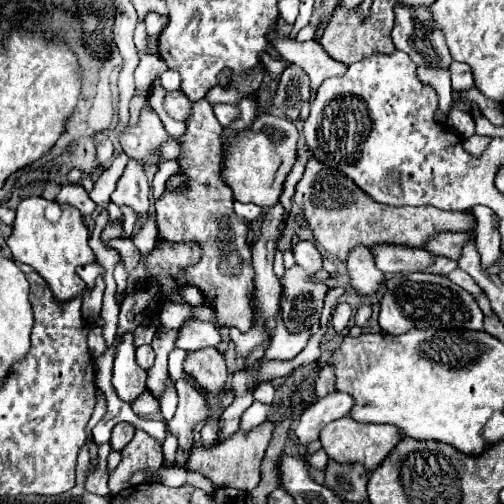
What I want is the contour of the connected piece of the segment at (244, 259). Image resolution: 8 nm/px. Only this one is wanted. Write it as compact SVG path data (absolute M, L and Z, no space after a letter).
M206 100L194 102L192 120L188 120L188 130L180 144L184 152L178 156L180 170L188 174L186 188L182 192L164 192L160 200L156 200L156 222L158 236L170 242L186 242L198 240L202 246L202 260L196 268L188 268L178 282L192 284L200 288L204 294L204 302L212 306L220 322L226 326L236 326L240 332L250 330L252 322L252 296L254 296L254 268L252 268L252 252L246 242L248 224L242 222L234 210L234 196L228 184L222 180L222 144L218 124L212 106Z

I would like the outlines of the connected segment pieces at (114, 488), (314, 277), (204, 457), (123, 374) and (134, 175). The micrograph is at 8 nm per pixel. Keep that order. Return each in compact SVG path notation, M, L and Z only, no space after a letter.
M136 430L132 442L122 450L122 460L116 470L110 472L110 494L116 496L130 488L130 478L136 472L156 472L162 466L162 446L144 430Z
M292 266L282 276L282 298L280 310L284 324L290 332L302 332L320 320L320 312L326 298L326 280L330 274L318 270L314 274L300 266Z
M268 422L268 424L262 424L260 428L248 432L248 436L236 432L232 438L228 438L226 442L216 444L214 448L196 446L190 456L186 456L182 450L178 450L176 466L188 464L190 470L204 472L218 488L236 488L236 490L242 490L242 492L250 494L260 484L260 466L262 466L262 458L266 454L266 448L272 440L274 428L276 428L276 424Z
M128 332L116 346L112 384L118 396L140 396L146 390L146 372L136 362L134 334Z
M128 160L128 166L124 174L120 176L116 190L112 192L112 202L114 204L126 204L132 210L138 212L138 216L148 214L150 198L148 198L148 178L144 172L144 166L138 160Z

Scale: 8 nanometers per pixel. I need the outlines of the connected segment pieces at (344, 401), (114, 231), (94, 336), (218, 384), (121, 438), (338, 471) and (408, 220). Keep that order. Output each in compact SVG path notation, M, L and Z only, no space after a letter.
M330 392L328 396L316 400L310 408L302 412L298 418L298 426L294 428L296 438L300 444L310 444L320 436L320 430L338 418L344 418L352 412L354 400L350 394L344 392Z
M118 220L118 222L112 222L112 224L108 224L108 226L102 230L102 234L100 234L100 240L102 240L104 244L108 244L110 240L114 240L114 238L120 238L120 236L122 236L122 232L124 232L124 228L122 228L122 220Z
M98 324L88 334L88 346L90 346L90 352L94 354L94 358L98 358L104 352L104 348L106 348L104 338L102 338L102 330L100 330Z
M204 348L200 352L188 352L184 370L190 372L196 382L212 394L222 394L228 380L228 366L224 354L216 348Z
M118 422L118 424L114 426L112 438L110 438L112 448L114 448L114 450L122 450L122 448L128 444L128 440L130 440L130 436L132 436L134 430L136 430L134 424L130 424L130 422Z
M332 460L326 468L326 486L348 502L362 502L366 498L368 472L362 464L338 464Z
M316 158L306 162L306 170L302 180L296 184L294 202L304 212L308 226L314 232L314 240L318 246L346 262L348 252L360 244L376 246L376 244L396 244L396 246L424 246L434 234L440 232L468 232L474 230L476 218L472 212L452 212L438 210L434 206L388 206L372 200L366 192L362 192L348 176L336 172Z

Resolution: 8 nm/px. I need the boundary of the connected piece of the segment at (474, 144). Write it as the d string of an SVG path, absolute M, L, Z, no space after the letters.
M473 135L465 140L463 147L471 155L478 157L484 152L491 140L489 137Z

